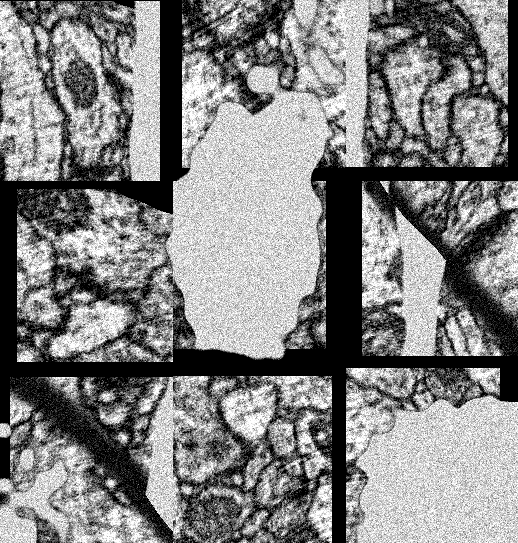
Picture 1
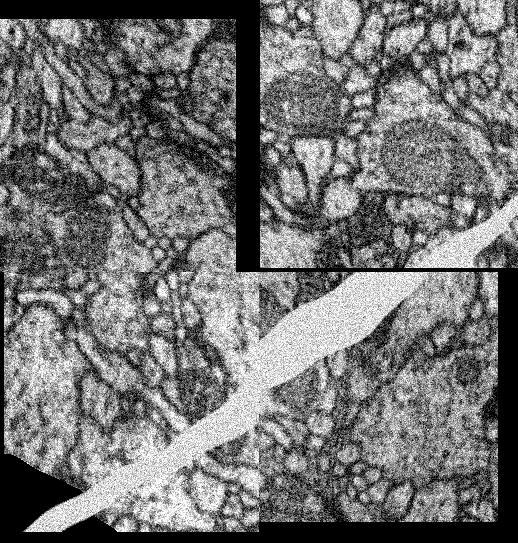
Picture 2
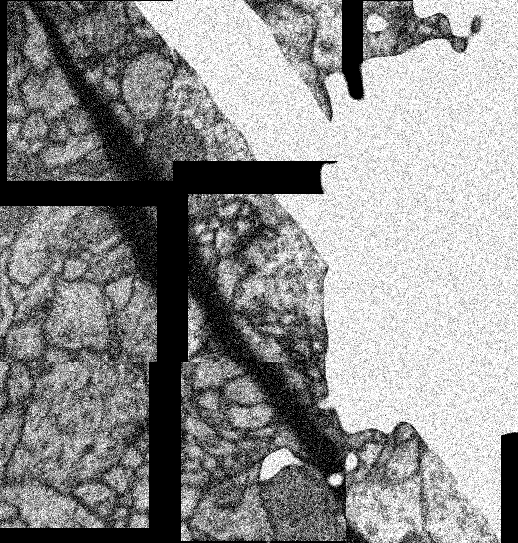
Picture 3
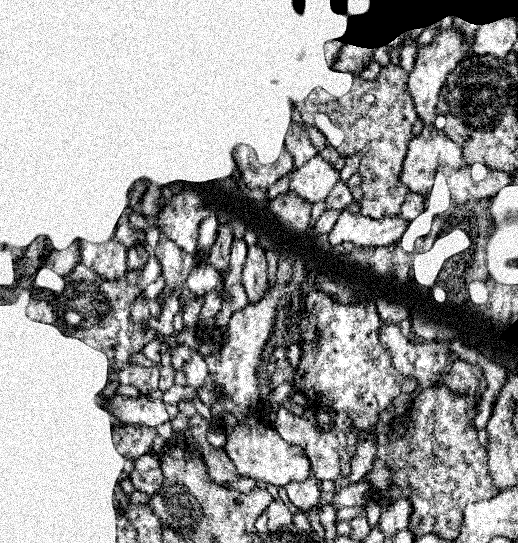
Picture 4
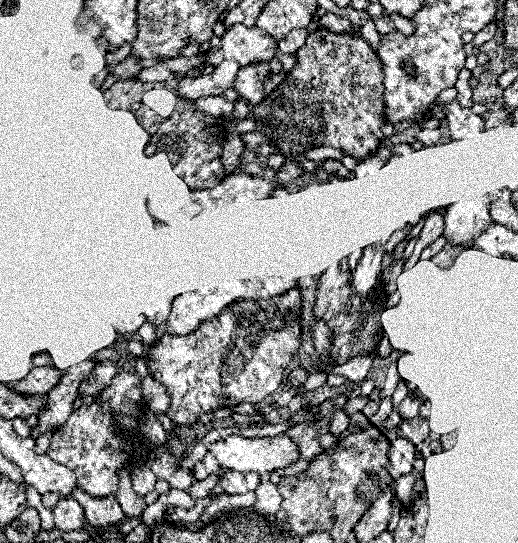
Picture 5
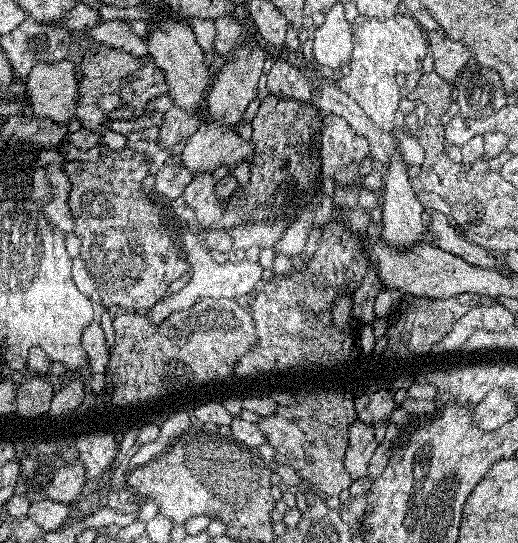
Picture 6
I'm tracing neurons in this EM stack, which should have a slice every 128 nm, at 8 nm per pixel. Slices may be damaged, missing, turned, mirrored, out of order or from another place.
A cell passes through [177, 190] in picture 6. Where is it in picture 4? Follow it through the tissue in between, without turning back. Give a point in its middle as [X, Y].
[355, 228]

